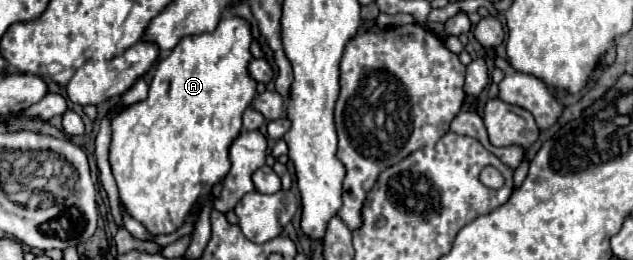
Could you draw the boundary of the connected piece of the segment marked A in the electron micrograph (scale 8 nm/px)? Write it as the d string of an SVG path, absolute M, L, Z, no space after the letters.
M225 16L217 30L215 32L205 32L205 34L195 34L195 36L185 36L173 50L167 58L163 58L157 68L155 68L155 74L153 74L153 80L149 84L149 96L147 100L143 102L137 102L137 104L131 104L129 110L117 114L113 118L113 134L111 134L111 146L109 146L109 164L111 164L111 172L113 172L113 178L117 182L117 188L119 188L119 198L121 198L121 204L125 208L125 212L129 216L133 216L135 220L139 220L151 234L171 234L175 232L177 228L183 226L185 218L191 214L193 210L193 204L203 196L203 194L209 194L211 188L215 184L219 184L229 168L231 168L231 162L227 160L227 152L229 152L229 146L231 142L239 136L241 132L241 116L245 112L245 108L251 104L253 96L255 96L255 80L251 80L251 76L247 76L247 64L251 60L251 52L249 52L249 46L251 46L251 30L249 30L249 24L243 20L243 18L237 18L237 16Z

